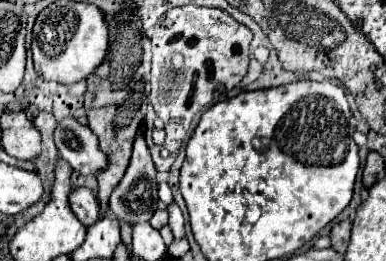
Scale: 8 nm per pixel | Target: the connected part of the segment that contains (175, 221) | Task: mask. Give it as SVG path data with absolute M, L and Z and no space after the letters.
M176 203L168 205L166 209L168 209L168 215L170 215L168 225L170 225L170 229L172 229L174 237L176 237L176 239L184 237L184 217L182 217L182 211L178 209L178 205L176 205Z

